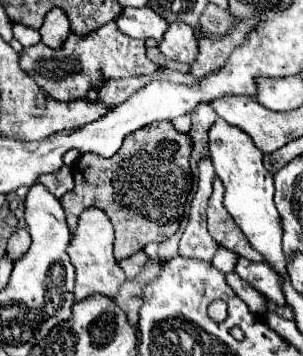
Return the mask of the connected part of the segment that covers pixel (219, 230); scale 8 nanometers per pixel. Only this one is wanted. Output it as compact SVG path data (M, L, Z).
M221 179L213 181L213 195L209 199L209 207L207 207L207 225L209 225L209 235L225 249L237 253L239 257L245 257L253 263L263 263L265 257L261 253L257 253L251 243L245 239L243 231L235 225L233 217L229 215L229 211L223 205L223 183Z

